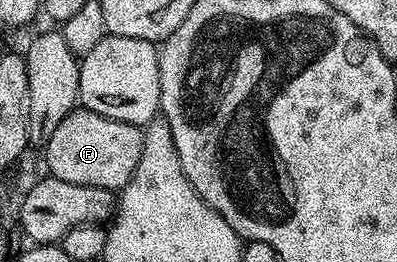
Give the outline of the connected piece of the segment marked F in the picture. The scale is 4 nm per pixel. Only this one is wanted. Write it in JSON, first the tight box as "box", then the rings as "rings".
{"box":[45,106,144,190],"rings":[[[77,106],[53,130],[45,146],[47,168],[52,177],[77,186],[122,190],[135,177],[141,162],[144,129],[138,124],[110,120],[93,110]]]}

